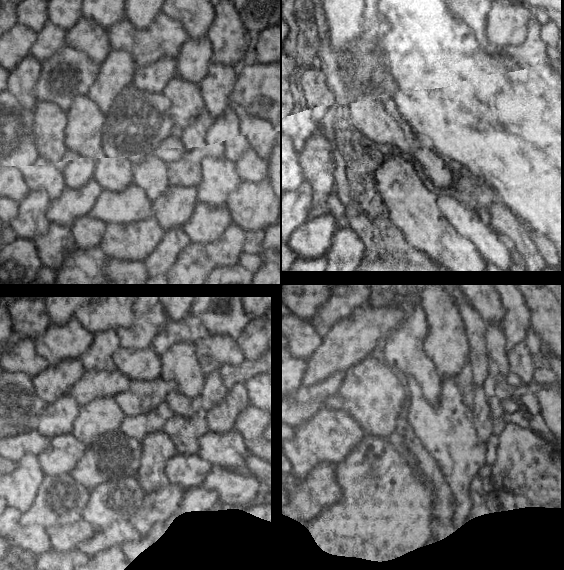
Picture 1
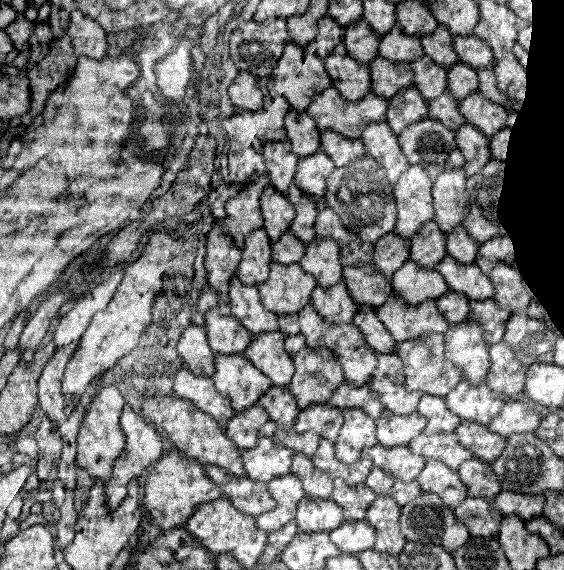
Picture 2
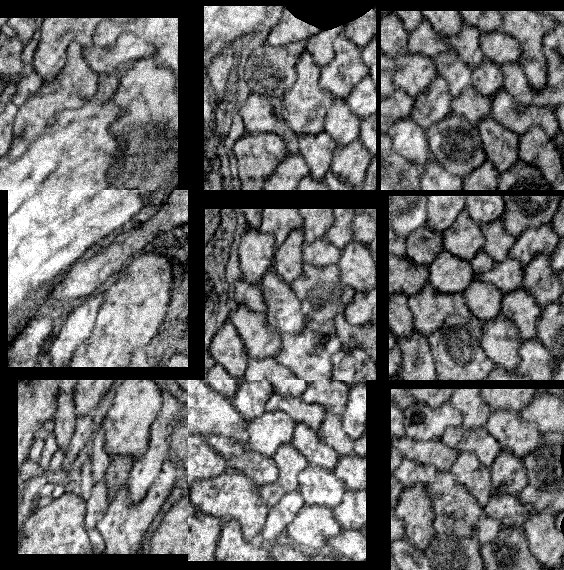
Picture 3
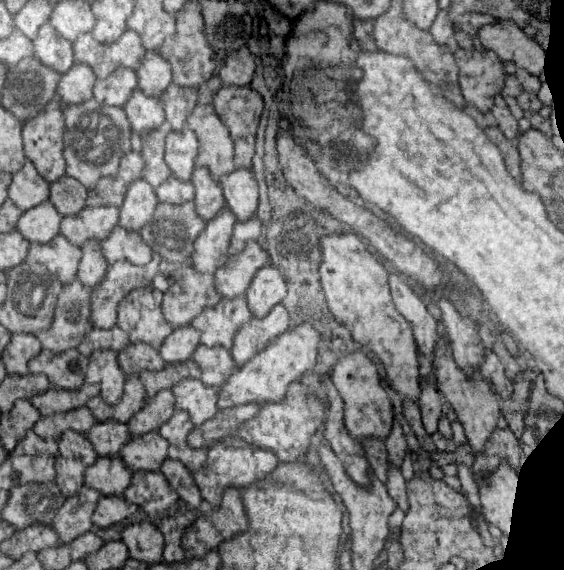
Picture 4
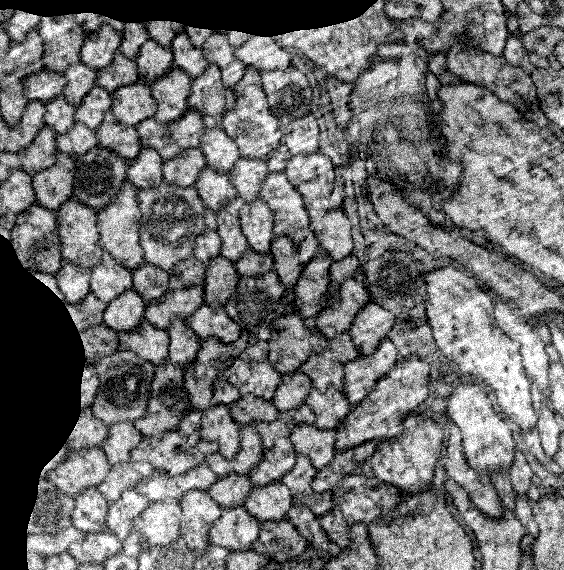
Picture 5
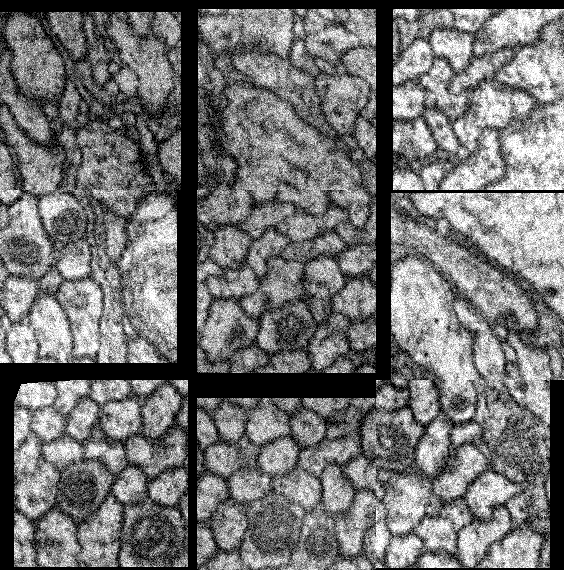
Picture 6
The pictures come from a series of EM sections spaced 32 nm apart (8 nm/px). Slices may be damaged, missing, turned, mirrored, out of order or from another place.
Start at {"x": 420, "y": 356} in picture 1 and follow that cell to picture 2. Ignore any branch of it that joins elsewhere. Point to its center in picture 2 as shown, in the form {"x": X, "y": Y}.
{"x": 142, "y": 443}

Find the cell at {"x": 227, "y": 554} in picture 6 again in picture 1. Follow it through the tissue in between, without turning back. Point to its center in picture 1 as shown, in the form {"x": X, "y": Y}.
{"x": 61, "y": 341}

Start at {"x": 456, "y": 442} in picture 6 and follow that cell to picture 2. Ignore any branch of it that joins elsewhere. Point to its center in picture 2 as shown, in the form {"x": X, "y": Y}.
{"x": 207, "y": 296}

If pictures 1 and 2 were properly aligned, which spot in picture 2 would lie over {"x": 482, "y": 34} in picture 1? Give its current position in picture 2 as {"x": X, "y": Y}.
{"x": 35, "y": 103}

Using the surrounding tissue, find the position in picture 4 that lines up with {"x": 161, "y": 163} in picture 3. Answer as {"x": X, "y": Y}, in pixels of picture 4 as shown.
{"x": 309, "y": 106}

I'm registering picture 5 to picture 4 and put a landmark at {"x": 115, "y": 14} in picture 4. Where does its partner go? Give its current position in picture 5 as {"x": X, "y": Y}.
{"x": 176, "y": 97}

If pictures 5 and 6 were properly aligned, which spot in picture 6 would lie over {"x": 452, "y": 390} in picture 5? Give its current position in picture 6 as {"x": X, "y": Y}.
{"x": 405, "y": 378}

